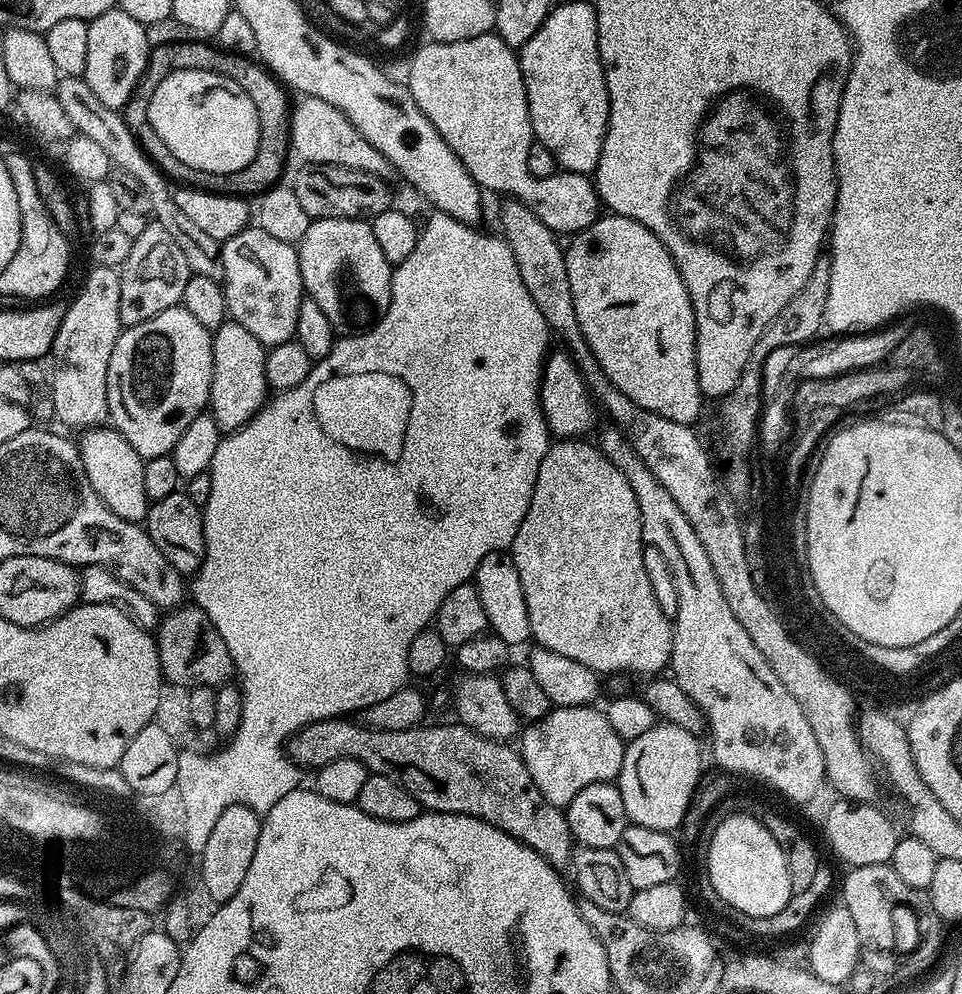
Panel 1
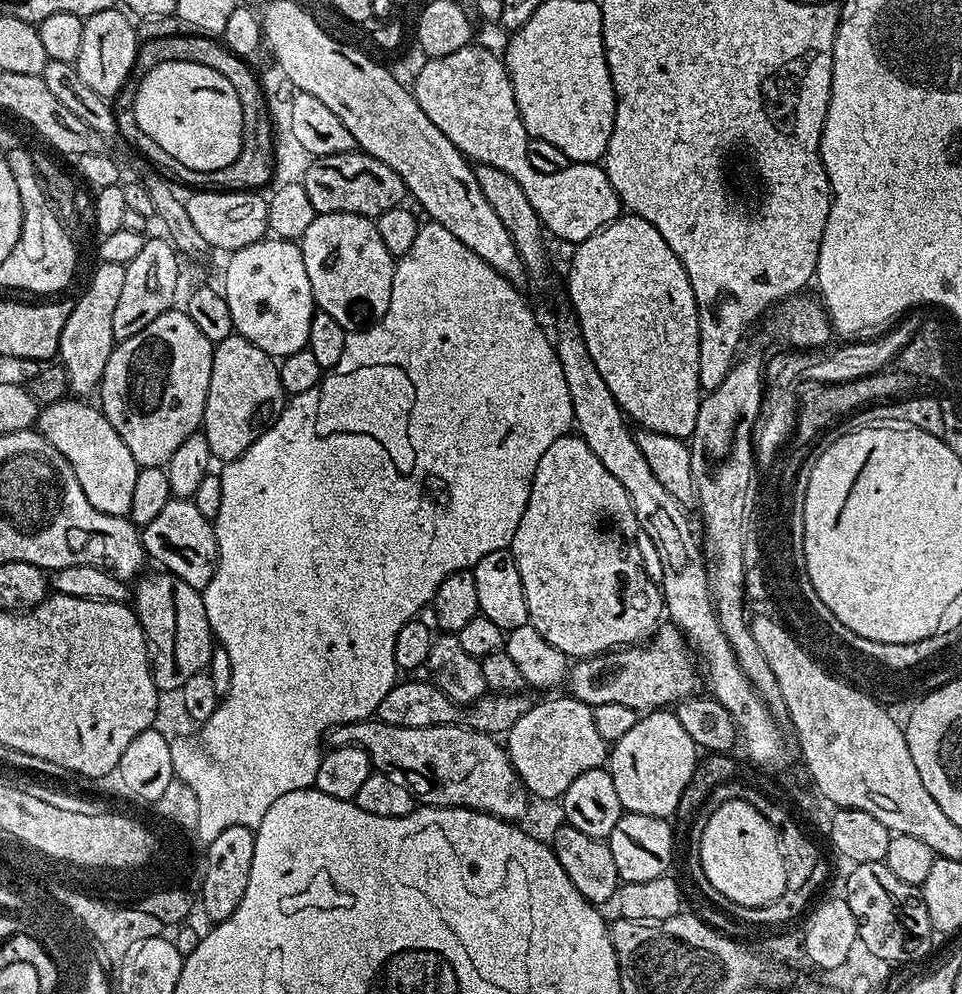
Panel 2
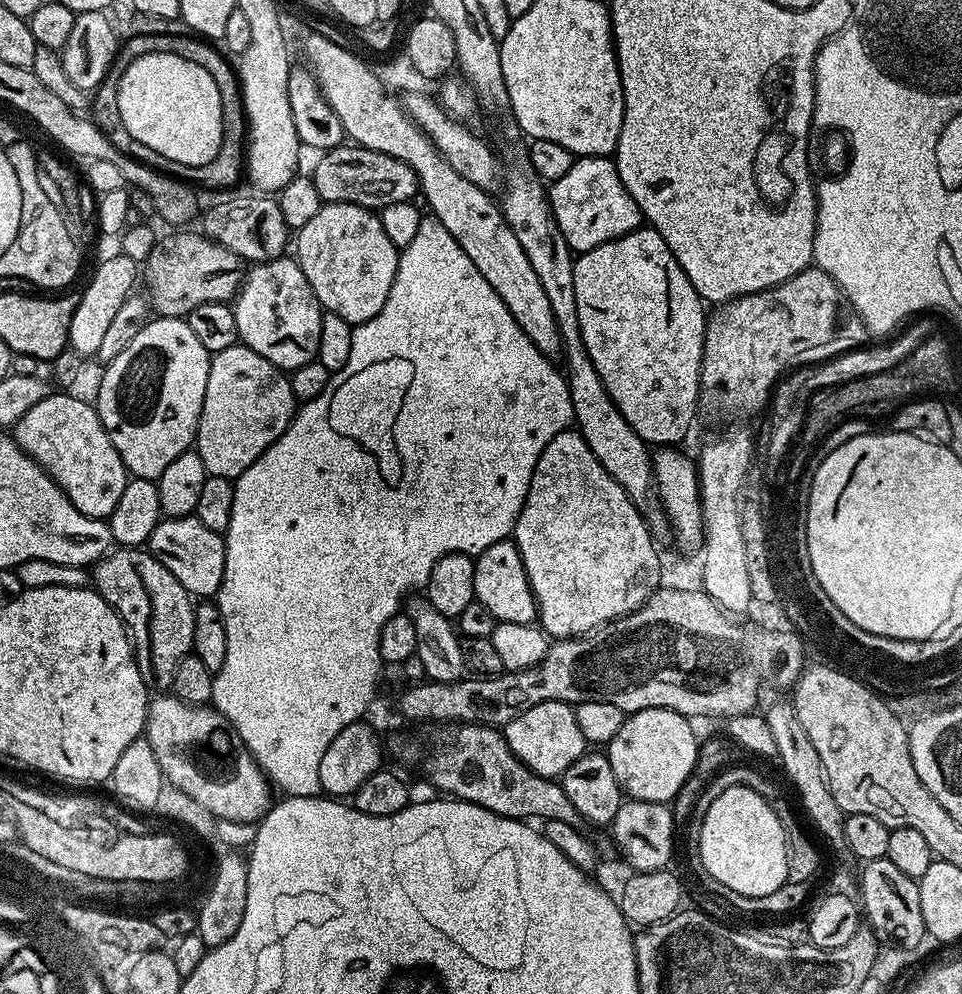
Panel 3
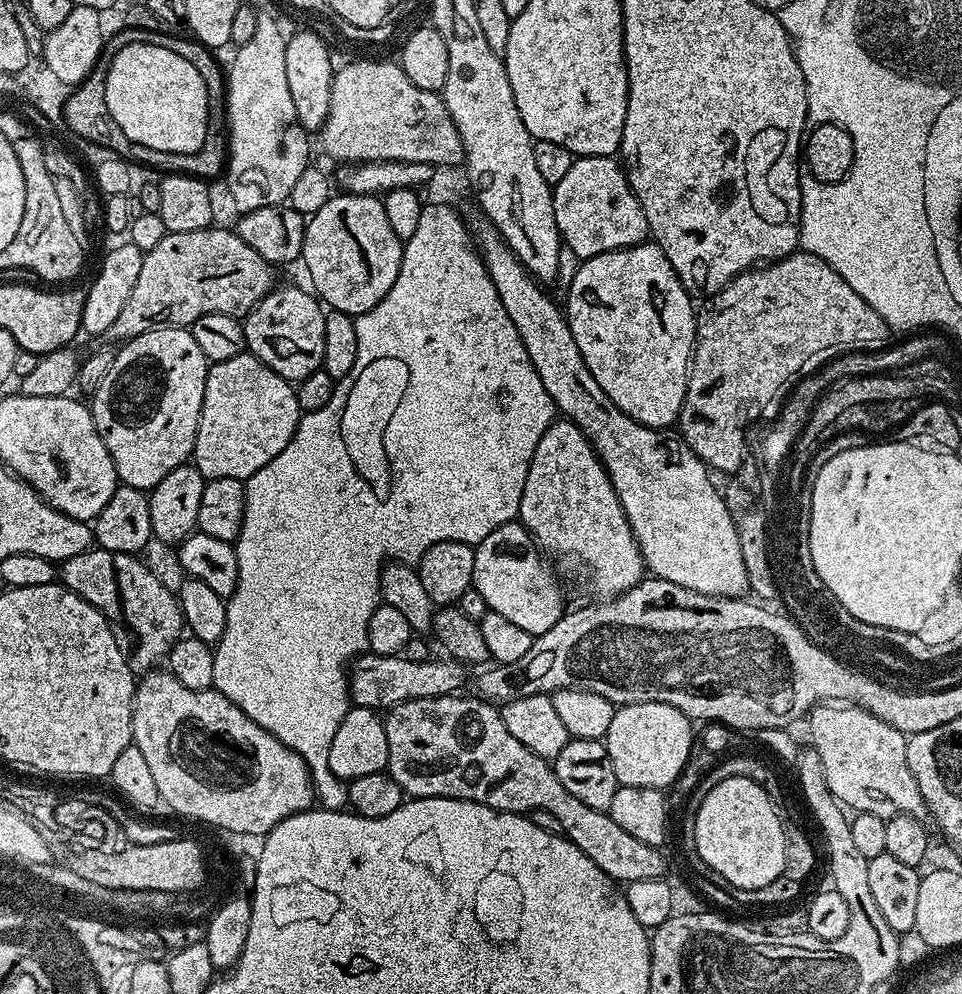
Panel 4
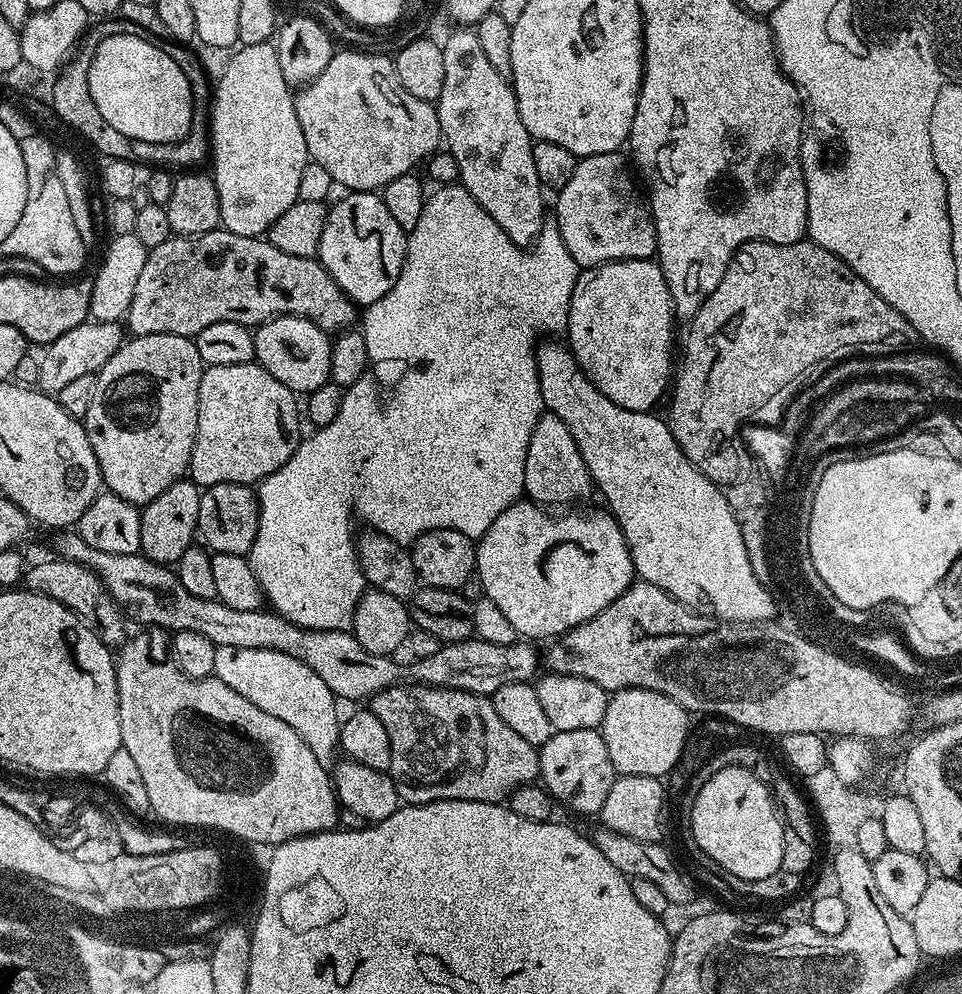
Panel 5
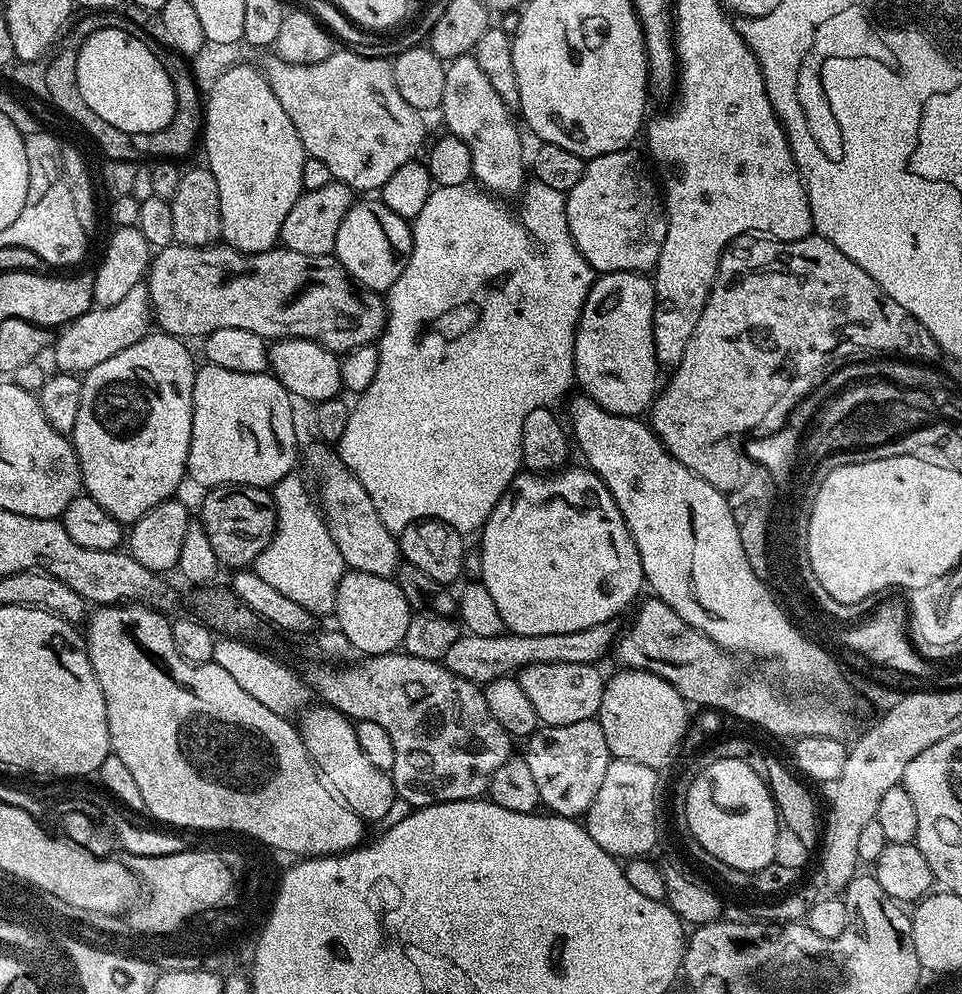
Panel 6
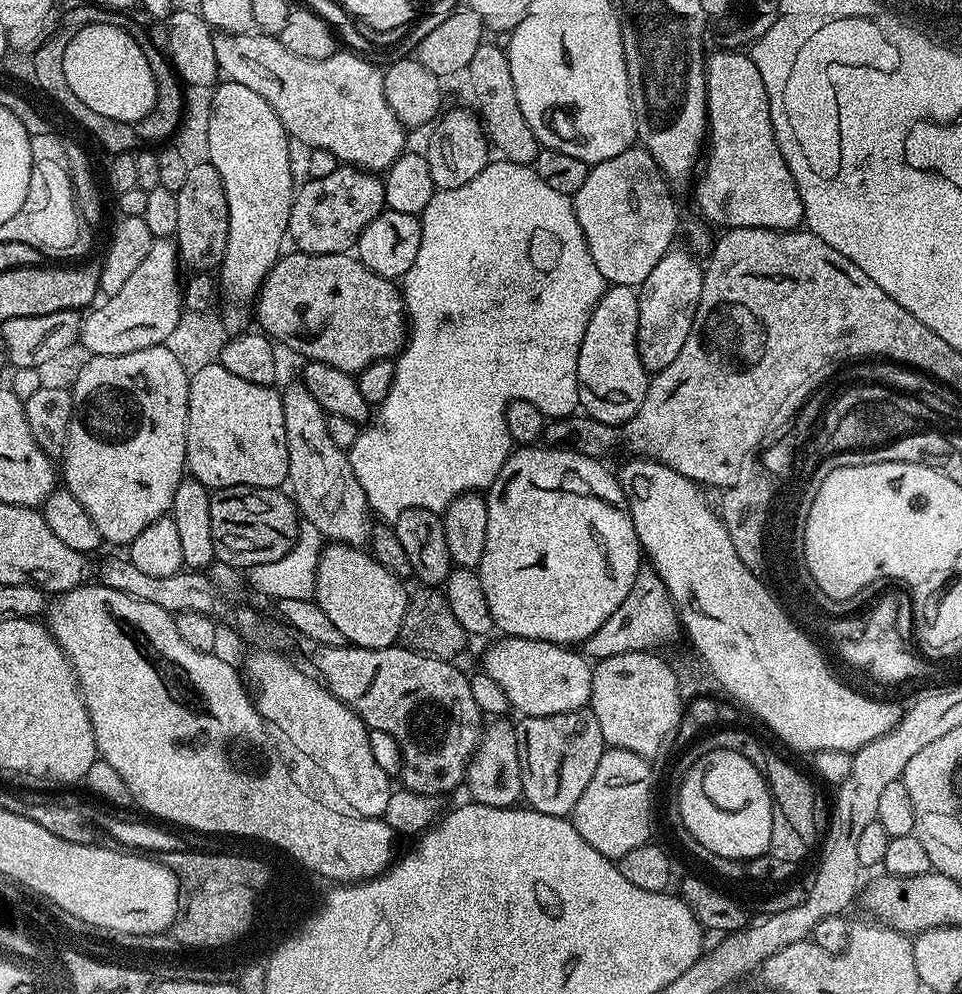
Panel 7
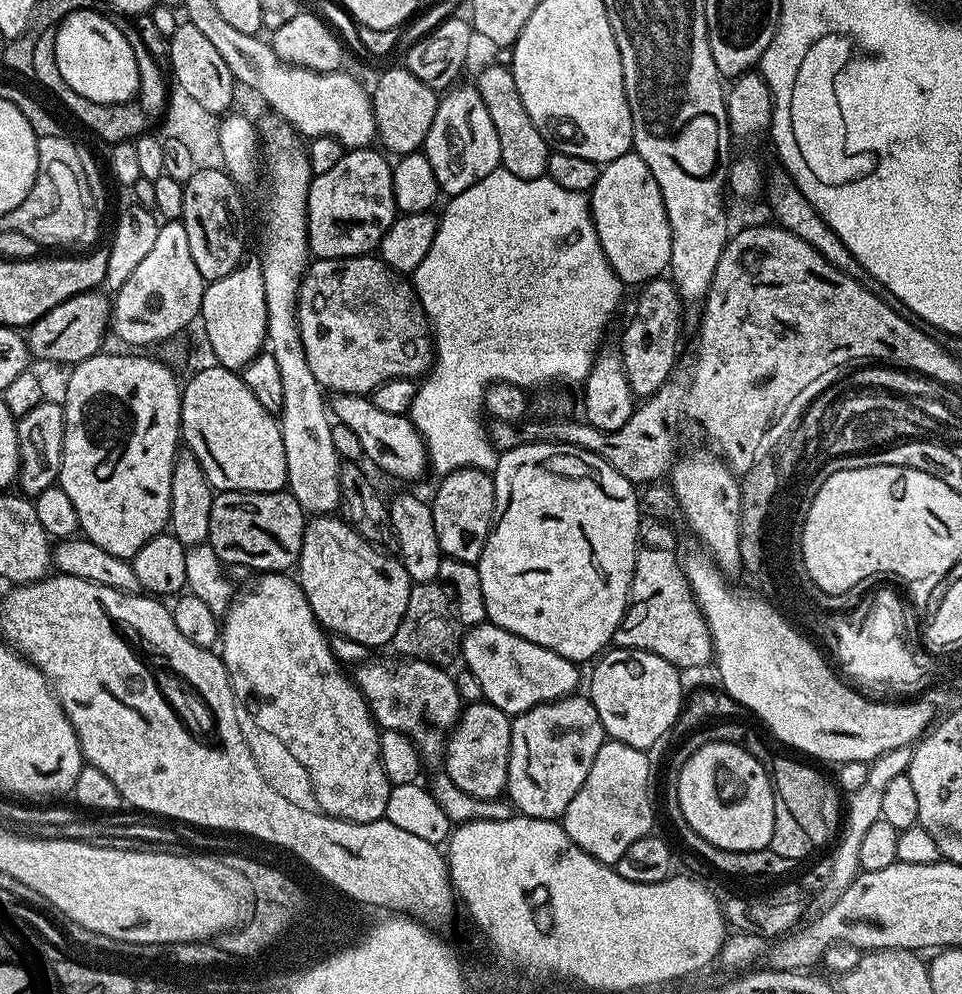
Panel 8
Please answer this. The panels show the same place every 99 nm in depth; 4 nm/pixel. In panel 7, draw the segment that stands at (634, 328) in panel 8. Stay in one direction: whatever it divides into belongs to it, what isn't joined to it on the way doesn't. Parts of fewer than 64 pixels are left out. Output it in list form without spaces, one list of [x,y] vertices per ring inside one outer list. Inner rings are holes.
[[[669,250],[662,262],[646,274],[646,278],[638,286],[636,297],[638,298],[638,356],[642,358],[642,366],[650,374],[660,372],[674,358],[678,358],[678,353],[686,343],[686,338],[690,338],[690,330],[694,326],[694,314],[698,310],[698,298],[702,298],[702,278],[704,269],[701,261],[696,261],[688,252],[676,252]]]

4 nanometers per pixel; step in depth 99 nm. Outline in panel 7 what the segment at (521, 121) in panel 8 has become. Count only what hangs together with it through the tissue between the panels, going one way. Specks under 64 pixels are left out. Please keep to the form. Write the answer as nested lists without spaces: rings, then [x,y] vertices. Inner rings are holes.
[[[481,42],[478,50],[474,50],[474,58],[470,58],[466,69],[468,84],[476,95],[475,107],[481,116],[486,135],[491,147],[496,148],[503,159],[515,164],[535,165],[536,155],[542,147],[539,138],[530,130],[530,122],[522,114],[522,106],[518,106],[518,93],[514,90],[514,77],[510,74],[510,62],[505,49],[493,42]]]

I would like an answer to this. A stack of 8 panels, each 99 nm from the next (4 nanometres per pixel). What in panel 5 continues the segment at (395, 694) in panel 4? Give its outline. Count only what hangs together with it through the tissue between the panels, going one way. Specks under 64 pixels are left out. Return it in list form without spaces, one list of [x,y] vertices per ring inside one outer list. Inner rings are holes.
[[[64,530],[57,536],[60,537],[56,540],[55,555],[94,570],[117,605],[127,615],[129,612],[134,619],[141,620],[141,625],[162,628],[169,634],[195,630],[210,638],[217,648],[261,648],[290,654],[310,666],[341,701],[368,702],[382,690],[401,683],[402,676],[395,659],[370,654],[351,631],[319,632],[313,628],[300,628],[271,610],[234,610],[217,599],[194,598],[171,567],[155,564],[143,554],[106,554],[106,550],[94,550],[94,546],[82,542],[76,530]],[[475,638],[453,644],[441,644],[434,654],[411,661],[411,679],[417,684],[428,684],[432,688],[449,688],[473,692],[475,696],[491,697],[492,693],[498,690],[498,686],[522,684],[531,681],[537,675],[536,667],[539,664],[541,667],[542,656],[531,647],[535,648],[528,642],[497,646],[494,642]]]

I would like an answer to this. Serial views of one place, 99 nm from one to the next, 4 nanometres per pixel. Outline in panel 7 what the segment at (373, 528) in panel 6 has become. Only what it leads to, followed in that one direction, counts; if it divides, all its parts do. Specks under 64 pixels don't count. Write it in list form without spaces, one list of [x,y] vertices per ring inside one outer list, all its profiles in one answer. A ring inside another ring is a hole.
[[[303,382],[288,384],[282,388],[280,401],[286,426],[286,446],[288,447],[287,483],[292,484],[290,495],[295,503],[296,511],[300,513],[307,524],[314,526],[314,530],[320,532],[325,541],[353,546],[367,545],[372,535],[374,523],[368,507],[368,495],[364,493],[354,474],[347,451],[334,446],[334,441],[330,438],[328,416],[324,408],[318,406],[318,402],[314,402],[314,394],[310,394],[310,390],[306,390]]]

